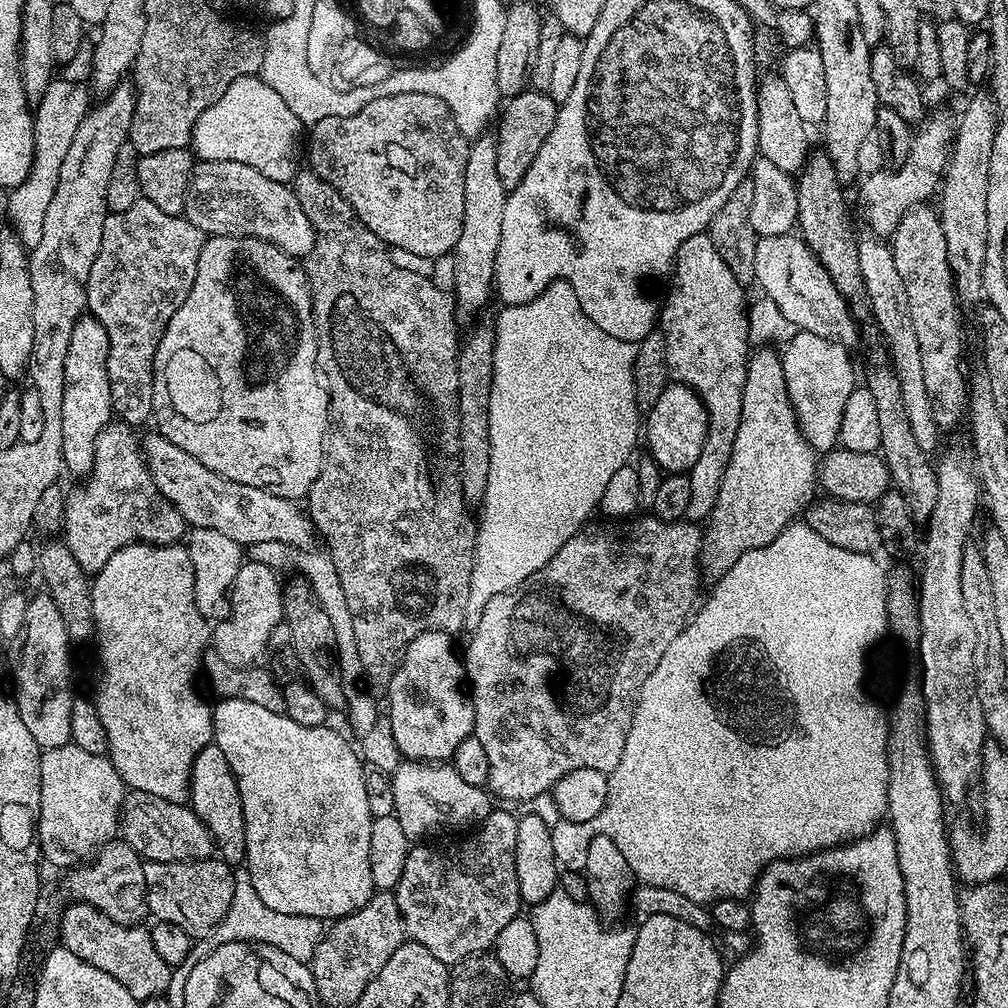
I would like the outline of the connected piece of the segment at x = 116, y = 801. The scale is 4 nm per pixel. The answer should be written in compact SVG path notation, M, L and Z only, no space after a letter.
M69 742L66 746L47 749L40 757L42 766L42 798L36 834L40 841L40 855L56 868L71 870L96 855L97 851L117 835L120 807L126 787L108 756L95 756Z

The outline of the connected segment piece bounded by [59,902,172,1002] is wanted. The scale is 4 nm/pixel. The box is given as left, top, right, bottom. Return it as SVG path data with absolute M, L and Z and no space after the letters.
M72 902L69 905L60 916L59 943L62 947L82 958L82 962L90 962L90 966L98 966L98 970L106 970L106 974L118 978L135 1000L143 1002L167 993L172 968L158 958L158 950L154 950L152 934L147 927L119 924L89 904Z

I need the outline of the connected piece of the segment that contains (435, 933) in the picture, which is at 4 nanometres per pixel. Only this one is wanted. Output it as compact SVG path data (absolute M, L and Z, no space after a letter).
M493 810L475 830L460 838L457 844L444 844L441 848L436 842L413 843L408 849L406 870L402 870L402 878L394 889L398 908L402 910L405 933L415 943L426 946L434 958L449 966L475 952L489 951L495 945L498 934L502 934L506 922L522 912L518 874L514 870L517 817L508 812Z

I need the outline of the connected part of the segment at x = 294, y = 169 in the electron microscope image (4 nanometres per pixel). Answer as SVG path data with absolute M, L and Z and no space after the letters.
M243 76L232 82L223 92L222 98L199 116L192 131L190 146L200 160L242 162L266 175L271 181L288 184L300 170L298 160L302 158L304 125L266 80L258 76Z

